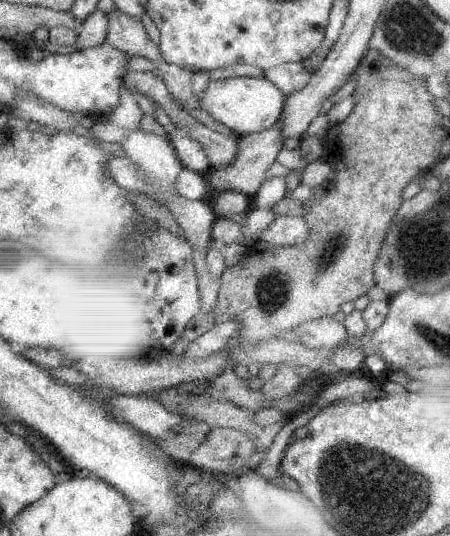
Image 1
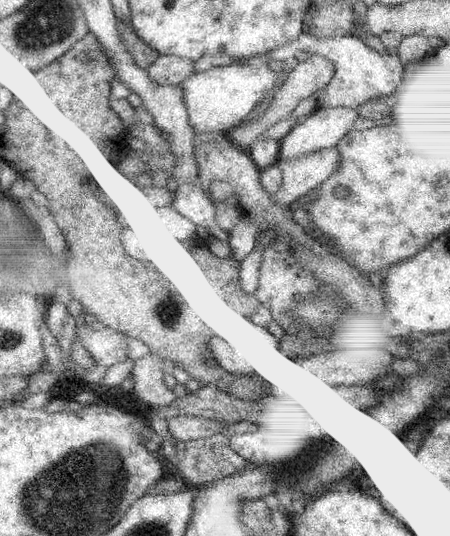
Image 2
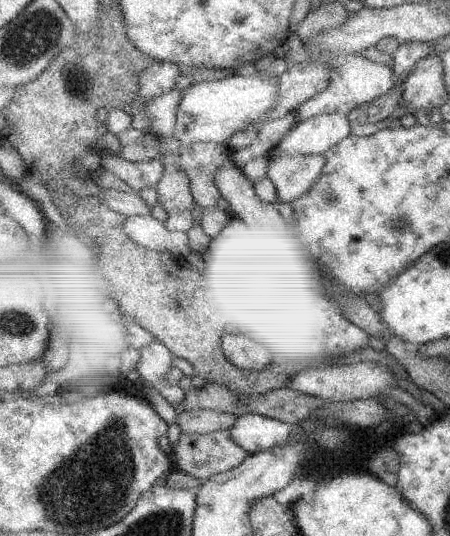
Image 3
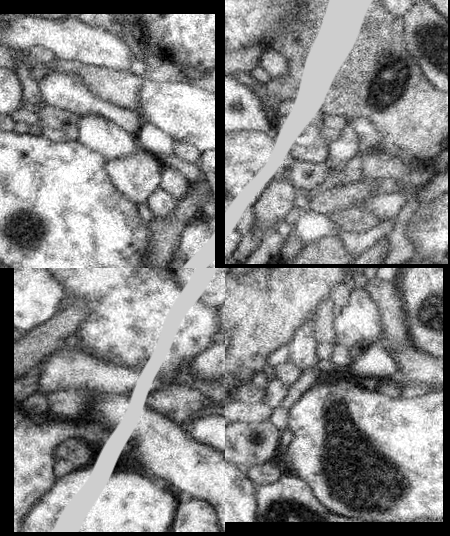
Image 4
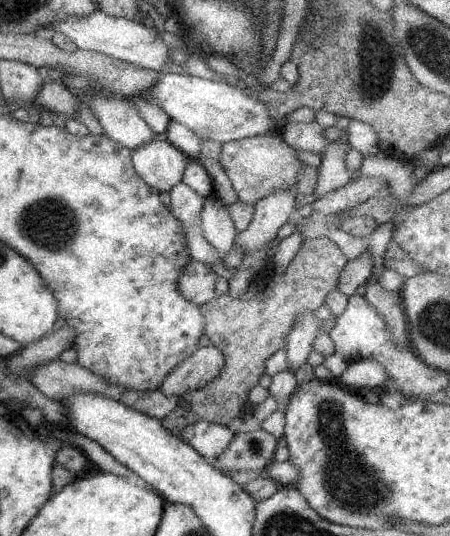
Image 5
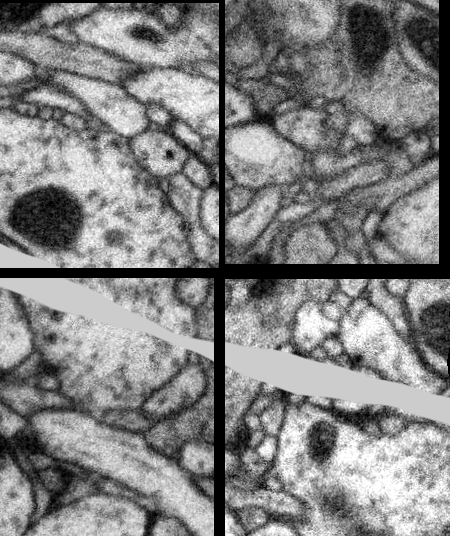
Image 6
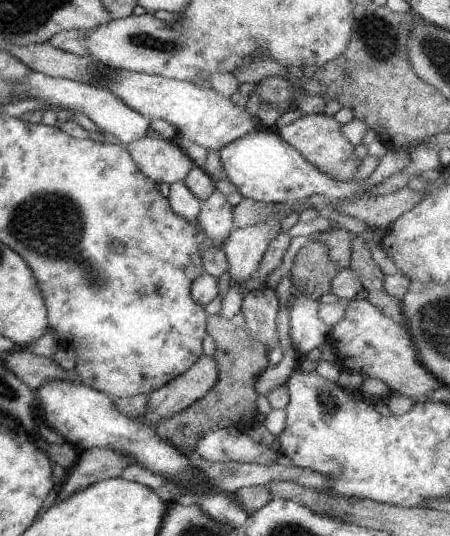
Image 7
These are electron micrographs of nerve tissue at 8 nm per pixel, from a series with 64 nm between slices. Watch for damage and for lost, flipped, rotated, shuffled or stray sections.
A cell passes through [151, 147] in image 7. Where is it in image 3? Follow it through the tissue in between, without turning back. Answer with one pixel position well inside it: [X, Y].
[292, 176]

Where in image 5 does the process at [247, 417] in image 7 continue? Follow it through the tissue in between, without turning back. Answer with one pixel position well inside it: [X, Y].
[249, 330]

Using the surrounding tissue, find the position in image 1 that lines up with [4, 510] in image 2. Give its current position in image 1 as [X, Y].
[438, 503]

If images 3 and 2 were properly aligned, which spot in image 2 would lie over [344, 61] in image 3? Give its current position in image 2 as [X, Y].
[351, 54]

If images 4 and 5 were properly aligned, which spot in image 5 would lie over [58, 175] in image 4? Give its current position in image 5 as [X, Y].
[81, 168]

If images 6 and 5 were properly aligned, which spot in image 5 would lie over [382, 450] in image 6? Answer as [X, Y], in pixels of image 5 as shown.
[389, 426]

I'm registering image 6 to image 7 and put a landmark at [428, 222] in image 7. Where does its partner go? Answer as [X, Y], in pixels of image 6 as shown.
[420, 209]

